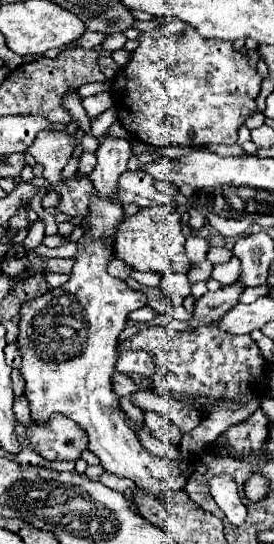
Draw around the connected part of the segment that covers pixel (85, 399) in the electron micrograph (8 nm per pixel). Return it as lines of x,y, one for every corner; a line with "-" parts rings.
107,135
99,137
99,141
97,165
89,173
97,193
91,195
89,219
85,219
87,229
79,239
71,279
21,307
21,333
17,337
17,345
23,363
19,371
25,379
25,397
35,421
47,423
53,413
69,417
87,433
87,449
99,457
105,471
127,477
145,493
169,501
169,495
181,491
187,481
181,469
183,457
159,459
151,455
137,439
137,433
125,425
123,411
119,409
119,397
111,389
111,377
119,355
117,337
127,325
127,315
147,305
147,297
107,273
113,251
107,249
105,239
115,239
121,223
125,221
121,203
111,199
119,191
117,181
121,173
127,171
131,145
125,139
113,139

